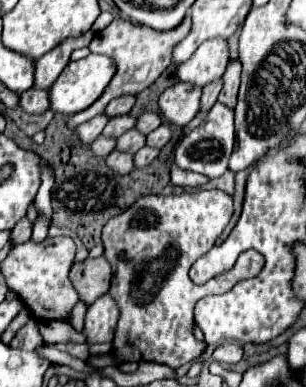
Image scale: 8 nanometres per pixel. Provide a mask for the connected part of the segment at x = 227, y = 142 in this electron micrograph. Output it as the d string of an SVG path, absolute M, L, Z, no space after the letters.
M215 102L213 108L207 112L207 118L191 130L175 150L175 164L183 170L199 172L207 178L217 178L227 170L227 162L231 156L231 150L235 146L235 128L233 128L233 108L227 108L225 104Z

